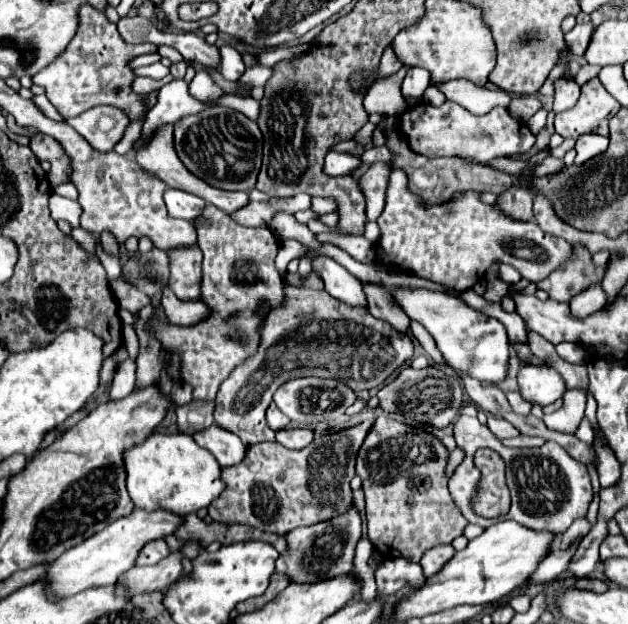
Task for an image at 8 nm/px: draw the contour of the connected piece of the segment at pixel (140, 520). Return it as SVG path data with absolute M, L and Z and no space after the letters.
M135 509L131 515L117 519L103 531L91 535L77 547L65 551L65 555L61 555L57 561L53 561L53 565L47 569L47 573L43 577L49 581L47 593L53 599L61 599L65 595L75 595L83 589L117 583L119 575L123 575L125 571L129 571L129 567L135 565L137 553L141 553L145 543L163 539L167 535L175 535L175 531L183 525L183 521L185 519L177 519L177 515L173 515L169 511Z

